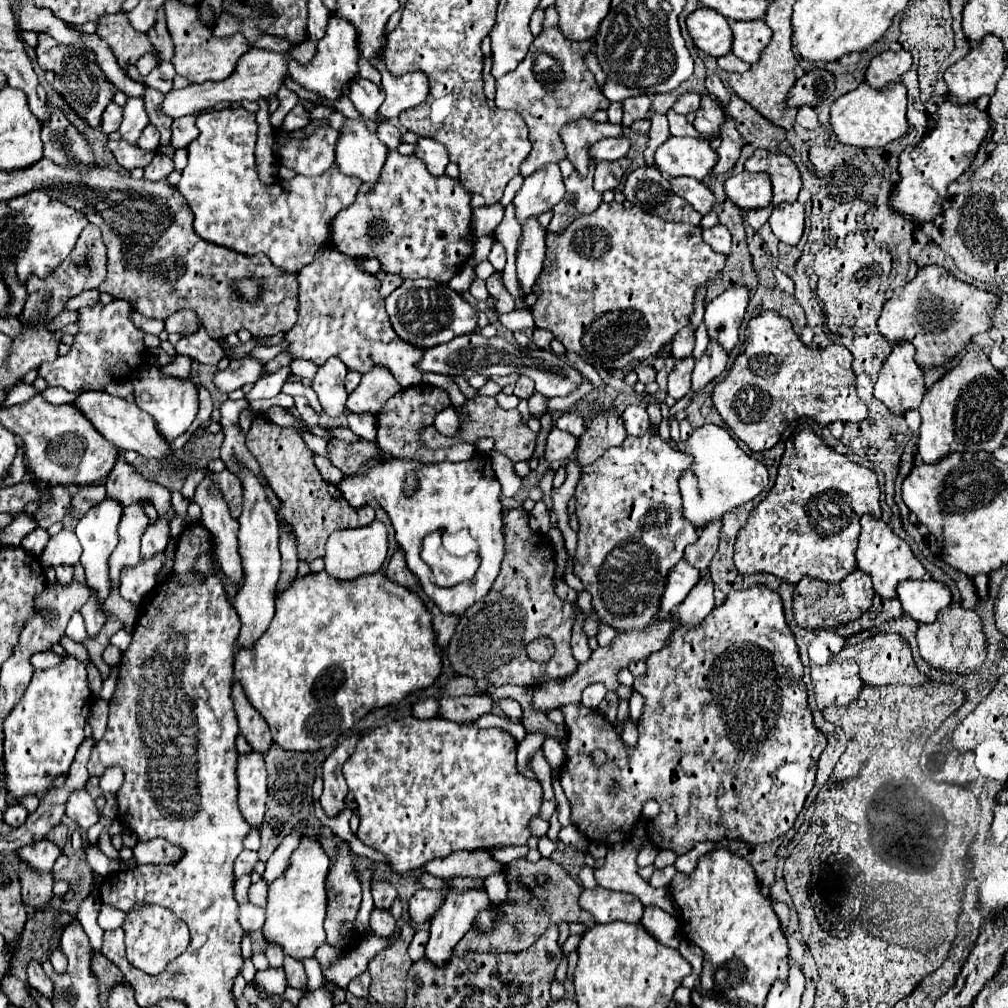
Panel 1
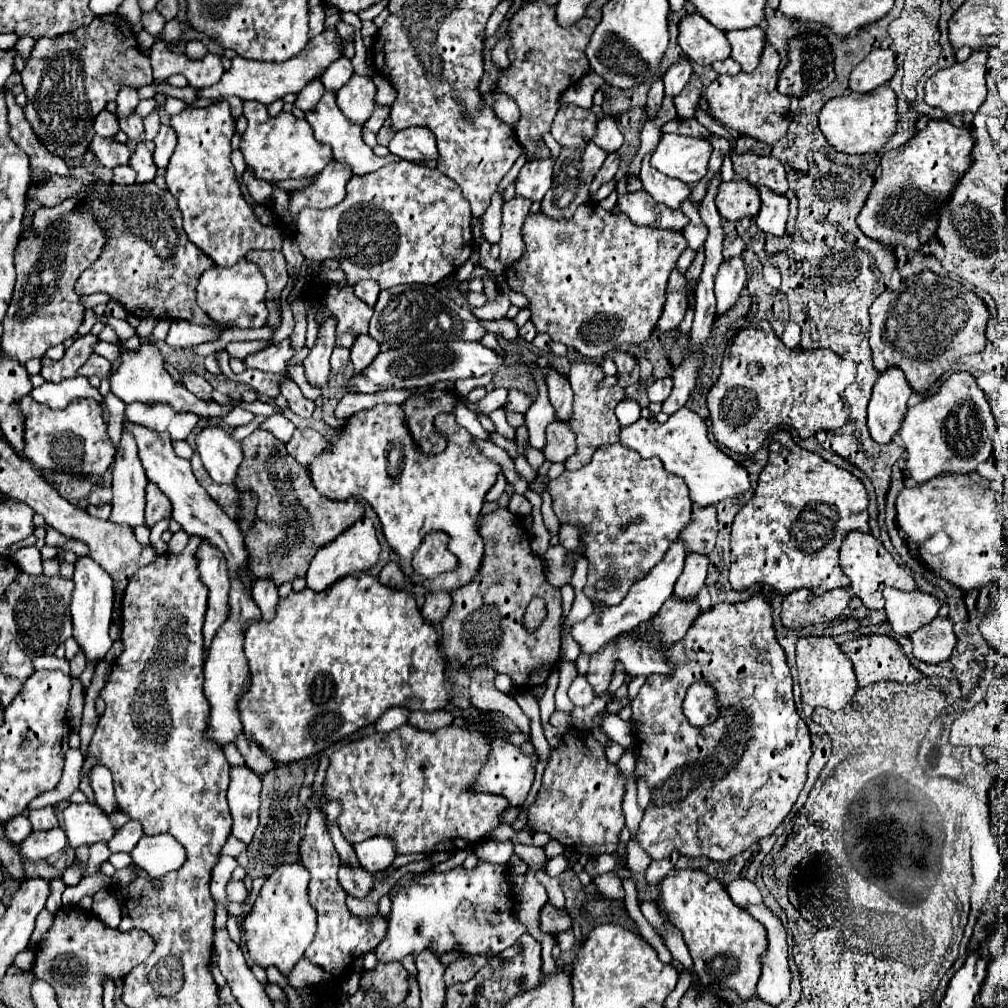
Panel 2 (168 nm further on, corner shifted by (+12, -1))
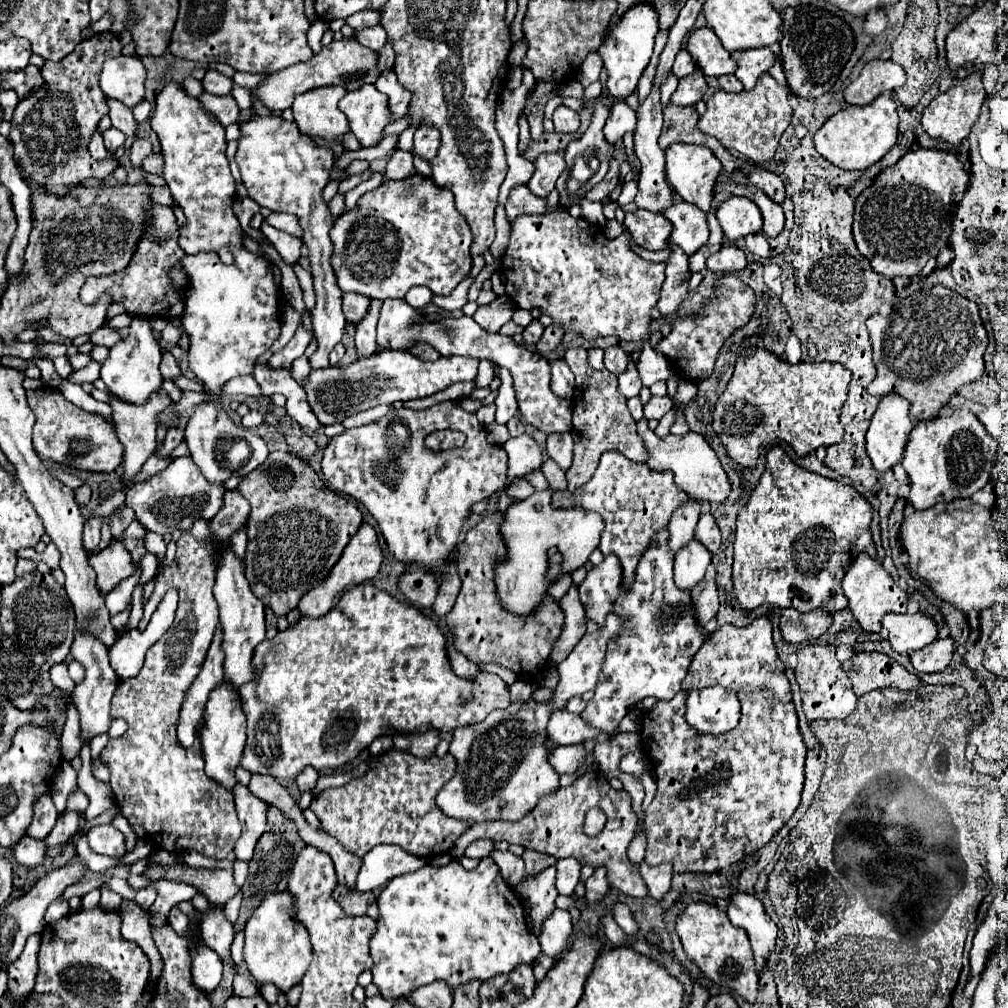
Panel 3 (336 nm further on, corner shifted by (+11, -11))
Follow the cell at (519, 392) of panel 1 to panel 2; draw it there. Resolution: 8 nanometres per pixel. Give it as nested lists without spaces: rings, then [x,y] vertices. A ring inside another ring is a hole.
[[[510,390],[508,392],[508,400],[506,400],[506,410],[510,410],[510,412],[520,412],[520,414],[526,414],[526,410],[530,408],[530,404],[532,404],[532,400],[524,394],[524,392],[520,392],[520,390]]]

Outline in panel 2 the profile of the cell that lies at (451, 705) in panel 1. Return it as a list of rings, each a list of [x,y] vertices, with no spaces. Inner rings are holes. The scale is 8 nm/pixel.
[[[436,710],[436,712],[410,712],[408,716],[408,724],[420,728],[420,730],[428,730],[428,732],[436,732],[438,728],[450,726],[454,720],[454,716],[446,710]]]

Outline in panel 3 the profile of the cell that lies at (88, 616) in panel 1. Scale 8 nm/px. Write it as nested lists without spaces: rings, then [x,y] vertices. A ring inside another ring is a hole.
[[[72,703],[67,704],[67,719],[61,735],[61,752],[64,760],[71,761],[79,755],[83,744],[80,739],[79,714]]]

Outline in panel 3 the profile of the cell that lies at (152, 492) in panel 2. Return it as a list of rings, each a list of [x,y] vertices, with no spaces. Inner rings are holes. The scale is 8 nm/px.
[[[191,456],[185,458],[175,458],[163,472],[155,474],[153,478],[135,484],[133,488],[127,488],[127,498],[125,504],[133,508],[137,514],[137,520],[151,532],[157,534],[167,534],[173,532],[177,526],[185,528],[193,518],[213,518],[217,510],[221,508],[225,494],[225,486],[213,486],[205,480],[197,464],[193,462]]]

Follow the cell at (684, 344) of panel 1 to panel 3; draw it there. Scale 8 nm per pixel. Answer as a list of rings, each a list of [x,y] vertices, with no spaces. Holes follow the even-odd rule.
[[[669,244],[669,246],[673,252],[665,260],[667,262],[667,270],[665,270],[667,278],[661,288],[661,300],[657,304],[657,310],[663,320],[671,320],[673,316],[677,316],[683,300],[687,298],[687,282],[691,278],[687,254],[673,244]]]

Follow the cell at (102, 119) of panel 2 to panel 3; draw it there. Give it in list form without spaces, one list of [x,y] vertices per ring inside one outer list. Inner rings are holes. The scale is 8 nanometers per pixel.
[[[109,128],[109,130],[101,132],[101,134],[103,134],[103,140],[105,140],[107,150],[111,150],[111,152],[115,152],[125,142],[125,134],[121,134],[117,128]]]

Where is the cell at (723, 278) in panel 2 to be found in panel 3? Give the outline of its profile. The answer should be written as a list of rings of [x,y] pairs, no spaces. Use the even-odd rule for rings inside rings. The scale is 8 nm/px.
[[[723,246],[717,254],[713,254],[707,260],[707,270],[711,270],[717,276],[739,272],[745,266],[747,266],[747,258],[745,258],[743,250],[739,250],[735,246]]]

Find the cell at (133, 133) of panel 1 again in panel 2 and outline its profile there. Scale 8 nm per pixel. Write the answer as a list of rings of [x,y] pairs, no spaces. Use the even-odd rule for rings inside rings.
[[[122,86],[120,92],[118,92],[118,116],[126,116],[126,114],[132,114],[134,108],[138,106],[140,98],[138,98],[138,92],[136,88],[130,88],[130,86]]]

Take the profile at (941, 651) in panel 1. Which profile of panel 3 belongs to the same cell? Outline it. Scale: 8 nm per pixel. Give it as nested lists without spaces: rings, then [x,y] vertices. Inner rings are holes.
[[[937,638],[929,646],[911,654],[911,664],[917,672],[941,672],[949,666],[953,656],[953,640]]]

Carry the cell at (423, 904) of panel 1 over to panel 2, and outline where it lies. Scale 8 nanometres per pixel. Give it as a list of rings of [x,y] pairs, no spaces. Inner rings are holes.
[[[478,860],[478,864],[472,870],[456,866],[448,872],[430,872],[425,876],[423,885],[422,876],[417,876],[404,886],[400,886],[396,894],[390,898],[392,910],[388,914],[388,934],[376,948],[378,962],[402,962],[402,958],[406,958],[408,954],[412,954],[416,960],[416,956],[422,950],[432,950],[436,956],[442,956],[446,952],[452,952],[454,948],[460,948],[462,956],[496,956],[502,950],[510,948],[526,932],[526,926],[516,918],[516,910],[512,910],[514,902],[506,874],[506,864],[490,864]]]

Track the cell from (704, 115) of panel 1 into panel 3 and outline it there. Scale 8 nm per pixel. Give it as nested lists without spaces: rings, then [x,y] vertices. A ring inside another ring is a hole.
[[[693,72],[689,78],[681,78],[675,94],[671,96],[671,102],[675,106],[693,106],[697,100],[703,98],[707,92],[707,80],[701,72]]]

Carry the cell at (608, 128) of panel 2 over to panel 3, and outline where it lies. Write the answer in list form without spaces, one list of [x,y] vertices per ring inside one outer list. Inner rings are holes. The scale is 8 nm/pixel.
[[[617,102],[611,108],[611,114],[609,114],[609,118],[605,122],[605,128],[603,128],[605,140],[611,142],[611,144],[617,144],[623,138],[625,132],[635,130],[635,124],[637,124],[635,110],[631,110],[625,102]]]

